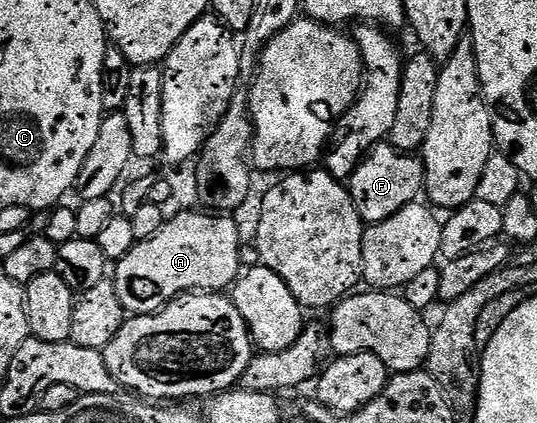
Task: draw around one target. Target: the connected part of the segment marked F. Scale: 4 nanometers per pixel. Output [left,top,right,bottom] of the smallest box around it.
[348,141,426,224]

